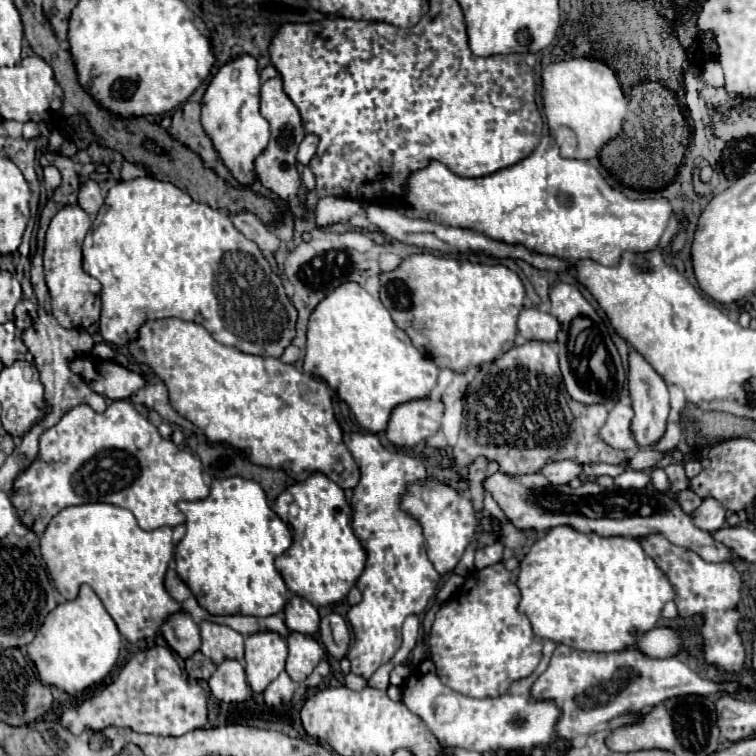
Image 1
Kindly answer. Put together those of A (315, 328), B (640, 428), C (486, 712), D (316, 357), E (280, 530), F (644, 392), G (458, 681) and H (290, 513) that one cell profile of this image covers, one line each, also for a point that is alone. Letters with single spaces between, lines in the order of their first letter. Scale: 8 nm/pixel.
A D
B F
C
E
G
H

